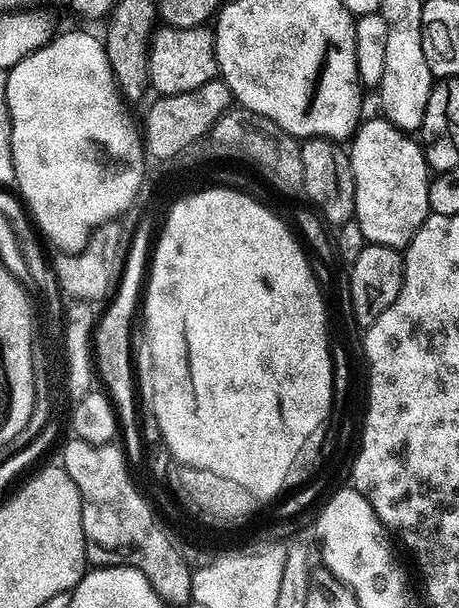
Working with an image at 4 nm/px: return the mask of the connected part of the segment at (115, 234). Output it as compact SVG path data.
M120 221L104 222L90 235L84 247L73 253L57 252L52 255L51 267L60 291L66 299L80 300L90 304L108 299L121 283L125 261L129 255L130 231L121 227Z

